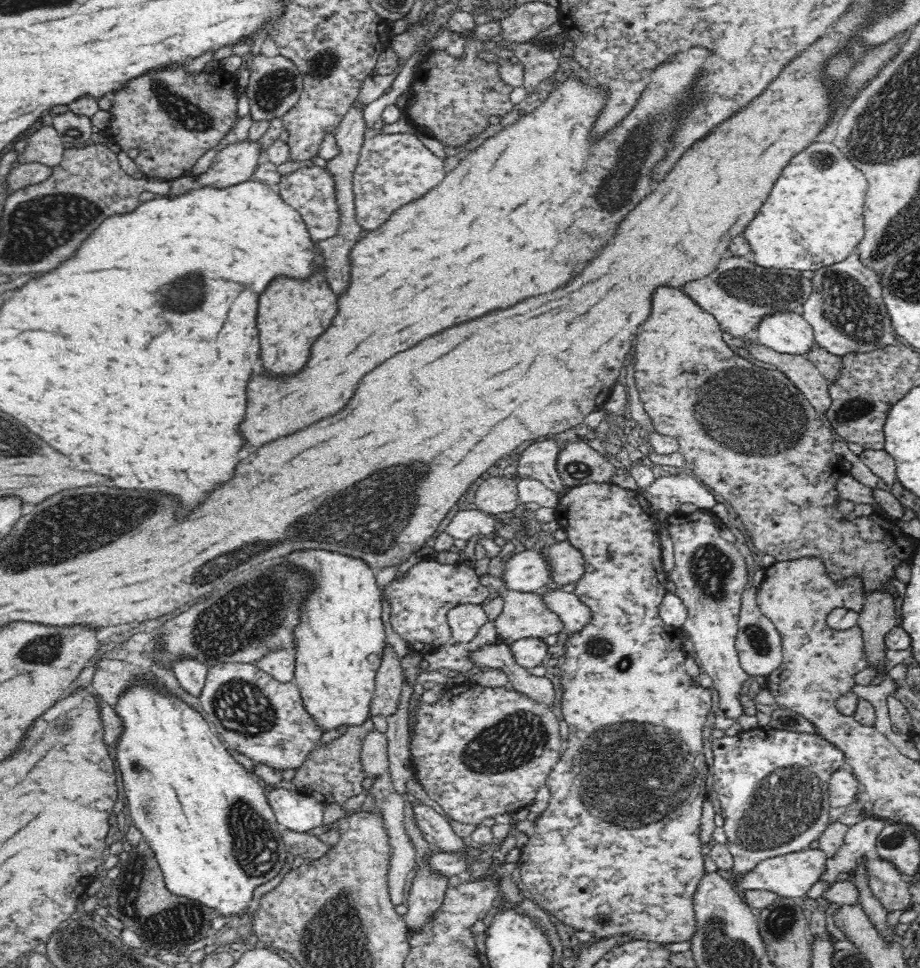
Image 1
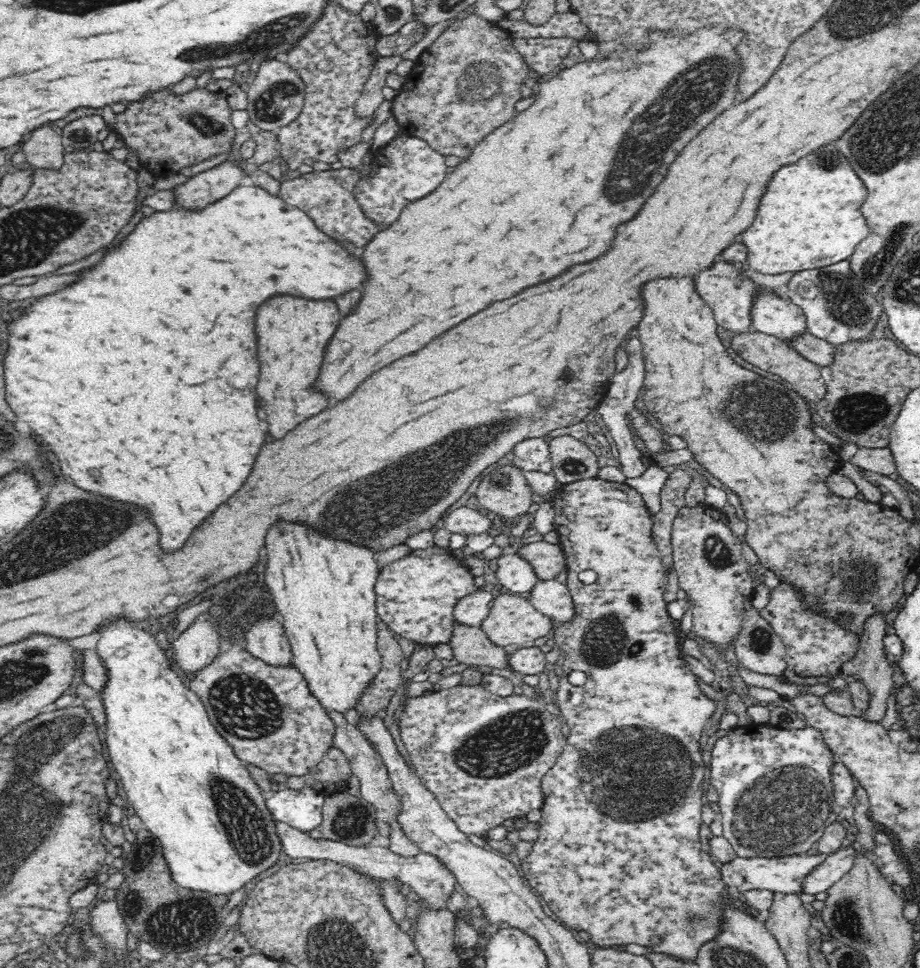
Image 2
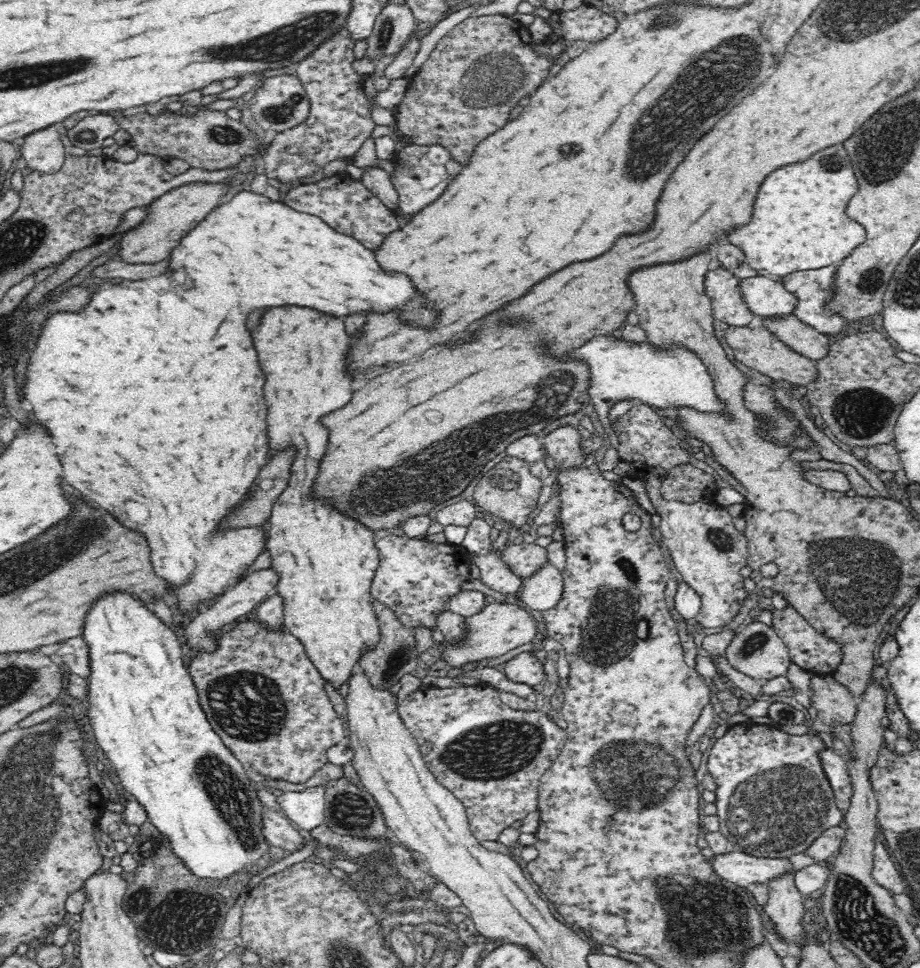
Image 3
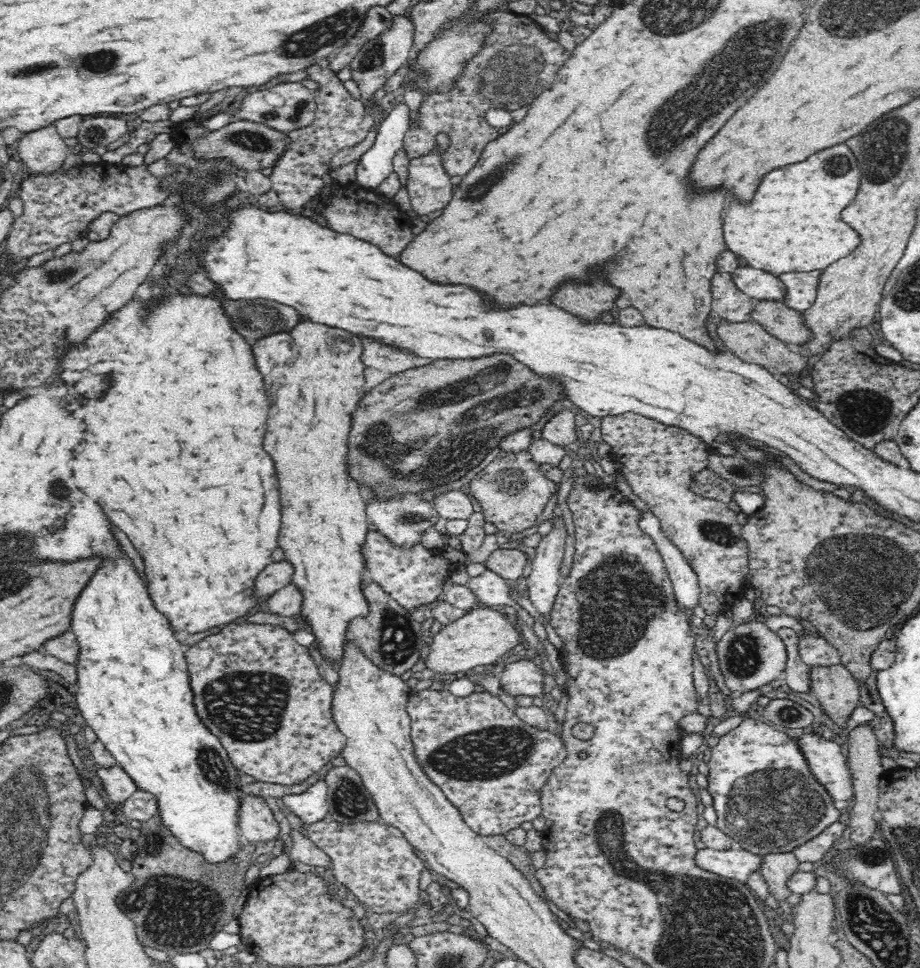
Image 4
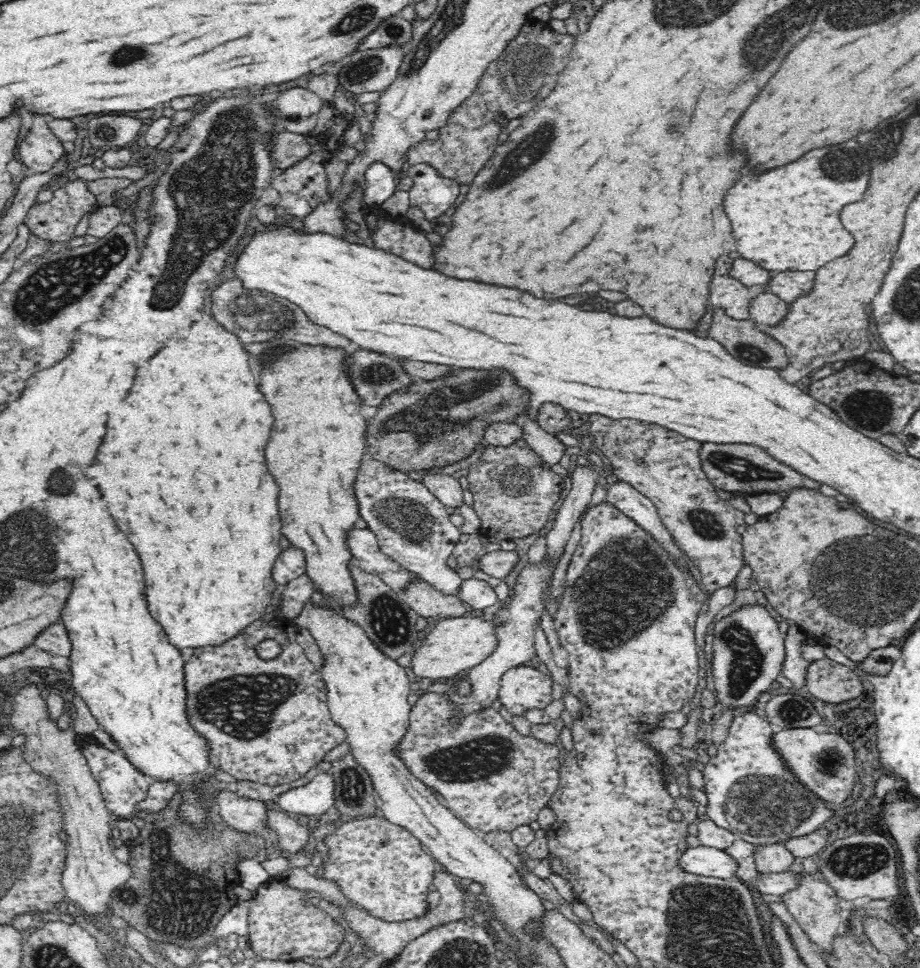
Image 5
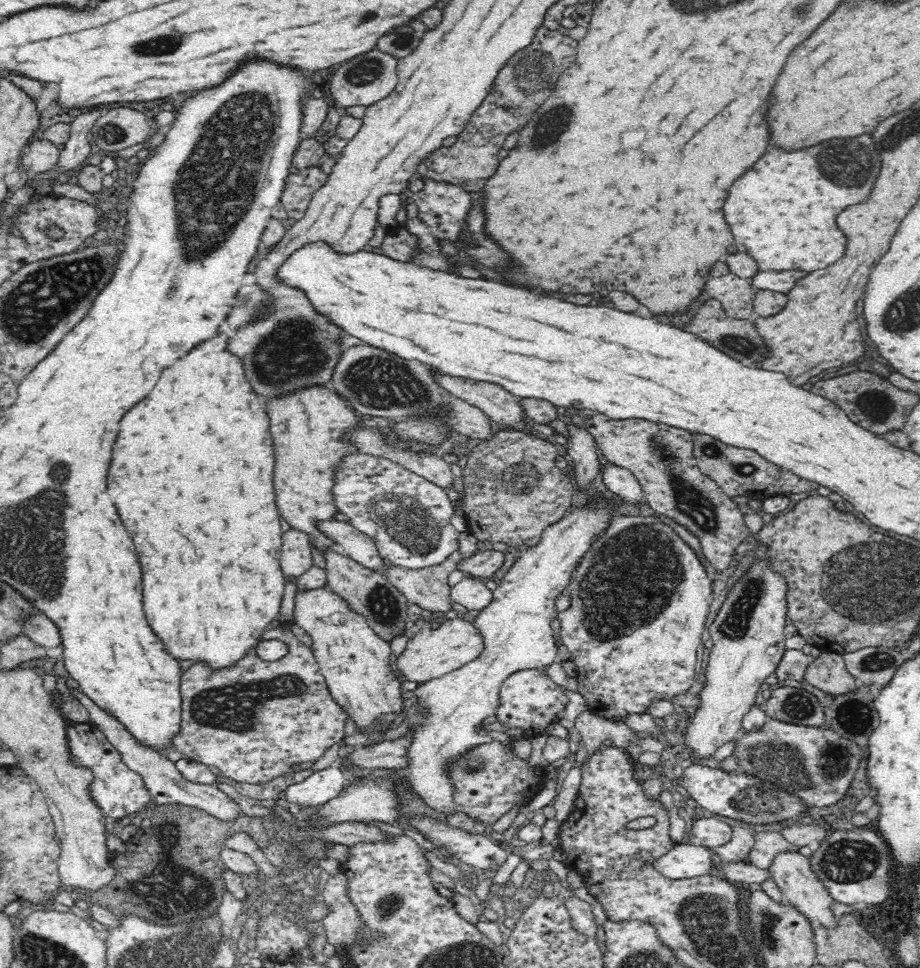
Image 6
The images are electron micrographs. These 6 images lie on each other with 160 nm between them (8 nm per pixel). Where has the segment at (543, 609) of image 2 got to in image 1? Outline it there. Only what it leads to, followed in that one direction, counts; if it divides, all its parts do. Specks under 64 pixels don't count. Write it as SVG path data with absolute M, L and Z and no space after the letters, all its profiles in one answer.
M557 587L548 590L541 597L543 605L561 619L563 630L567 630L568 634L581 629L587 623L589 608L583 605L574 592L566 592Z

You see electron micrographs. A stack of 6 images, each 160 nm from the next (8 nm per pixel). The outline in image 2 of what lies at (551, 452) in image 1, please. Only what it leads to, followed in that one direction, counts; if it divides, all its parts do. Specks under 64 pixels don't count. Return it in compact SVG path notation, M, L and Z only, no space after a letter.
M545 437L529 438L511 448L514 464L522 470L540 470L549 473L553 470L549 457L549 441Z

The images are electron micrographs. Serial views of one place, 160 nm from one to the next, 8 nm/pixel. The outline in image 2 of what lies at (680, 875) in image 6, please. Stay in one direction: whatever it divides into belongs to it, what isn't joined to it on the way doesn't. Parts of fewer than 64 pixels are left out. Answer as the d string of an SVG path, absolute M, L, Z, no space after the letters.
M794 854L784 858L746 858L736 855L720 866L723 882L736 892L752 889L782 891L782 893L801 893L802 880L824 862L826 854Z

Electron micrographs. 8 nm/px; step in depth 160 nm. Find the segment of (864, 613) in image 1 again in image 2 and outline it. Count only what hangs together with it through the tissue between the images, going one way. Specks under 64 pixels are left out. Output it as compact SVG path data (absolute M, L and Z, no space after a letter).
M872 616L866 620L864 626L864 634L859 640L859 646L855 657L845 663L841 672L849 675L858 676L869 690L869 701L866 708L862 712L858 712L859 716L866 722L881 722L886 714L886 708L888 708L888 698L892 694L893 687L893 668L887 661L887 654L885 652L885 646L883 645L883 638L886 636L886 621L881 616Z

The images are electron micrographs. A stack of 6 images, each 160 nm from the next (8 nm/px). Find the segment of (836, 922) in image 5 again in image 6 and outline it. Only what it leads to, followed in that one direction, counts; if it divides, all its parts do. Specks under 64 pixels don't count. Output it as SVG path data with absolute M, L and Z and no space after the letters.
M778 851L769 867L768 873L786 896L787 902L802 910L802 913L810 919L814 926L822 924L824 927L833 927L835 925L836 917L830 909L834 900L831 900L830 895L827 894L822 883L818 881L818 877L812 871L808 856L800 854L800 851Z

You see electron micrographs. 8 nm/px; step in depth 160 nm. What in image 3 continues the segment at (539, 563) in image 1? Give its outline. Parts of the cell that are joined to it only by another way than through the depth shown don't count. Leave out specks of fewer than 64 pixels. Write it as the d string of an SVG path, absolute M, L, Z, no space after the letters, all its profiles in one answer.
M495 552L479 556L470 554L469 557L471 563L476 564L480 570L478 580L491 592L511 596L515 595L522 586L524 579L516 576L514 572L510 572L505 562L502 562L502 559Z

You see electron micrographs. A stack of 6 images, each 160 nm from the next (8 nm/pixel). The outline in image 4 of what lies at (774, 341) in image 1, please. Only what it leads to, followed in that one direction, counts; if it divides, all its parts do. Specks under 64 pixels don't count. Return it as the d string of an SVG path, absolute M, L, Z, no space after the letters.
M740 266L732 272L735 286L756 300L782 301L786 296L786 287L776 275L762 272L754 266Z

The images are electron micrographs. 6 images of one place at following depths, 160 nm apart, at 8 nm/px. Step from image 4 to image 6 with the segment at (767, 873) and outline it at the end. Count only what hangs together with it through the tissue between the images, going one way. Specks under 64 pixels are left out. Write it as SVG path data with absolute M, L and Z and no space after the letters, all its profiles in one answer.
M762 830L753 834L755 845L747 854L747 860L757 868L767 870L778 851L791 851L793 844L774 830Z

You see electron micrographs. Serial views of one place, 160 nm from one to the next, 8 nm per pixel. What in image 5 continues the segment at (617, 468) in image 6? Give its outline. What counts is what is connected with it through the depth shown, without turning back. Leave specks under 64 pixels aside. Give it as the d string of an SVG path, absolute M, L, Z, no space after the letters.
M622 479L612 482L606 490L608 490L606 499L608 503L634 519L638 525L642 525L647 532L658 539L670 551L670 555L676 559L678 565L686 563L683 559L682 549L678 547L670 532L662 524L654 503L642 494L642 491Z

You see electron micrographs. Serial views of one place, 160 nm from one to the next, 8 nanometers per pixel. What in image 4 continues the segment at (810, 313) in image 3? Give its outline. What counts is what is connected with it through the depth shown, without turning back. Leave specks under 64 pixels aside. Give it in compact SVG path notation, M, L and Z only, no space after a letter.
M790 272L777 278L786 287L783 302L788 308L801 312L814 304L817 298L818 272Z

